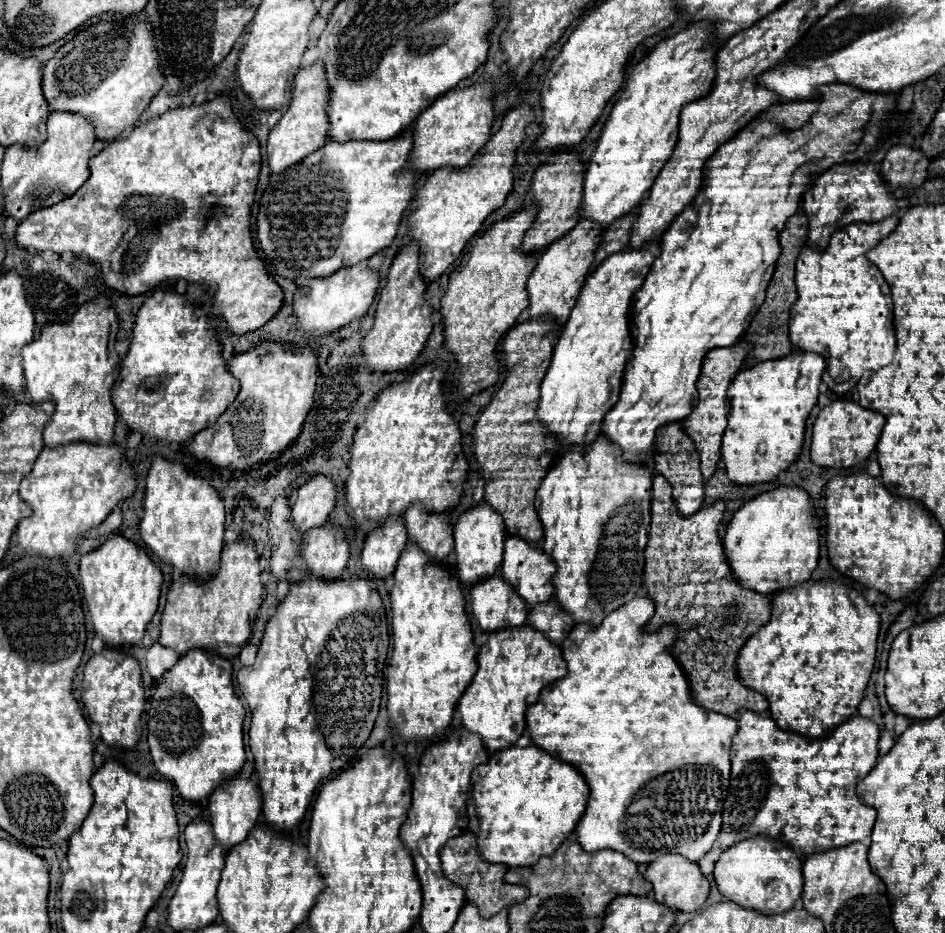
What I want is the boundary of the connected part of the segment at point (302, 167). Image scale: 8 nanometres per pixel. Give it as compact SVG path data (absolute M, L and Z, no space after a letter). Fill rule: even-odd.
M412 129L404 131L388 143L356 141L332 143L310 153L300 163L288 167L280 175L270 177L270 185L260 199L258 209L258 239L266 255L270 271L276 277L324 277L340 267L350 267L370 259L374 253L386 249L398 231L404 211L414 199L416 171L408 171L408 155L412 153Z

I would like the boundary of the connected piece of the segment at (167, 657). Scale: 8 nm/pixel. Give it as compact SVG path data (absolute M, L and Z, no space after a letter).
M158 641L146 653L146 669L150 671L150 675L154 679L160 679L164 675L164 671L168 671L176 661L178 661L176 653L172 649L160 645Z

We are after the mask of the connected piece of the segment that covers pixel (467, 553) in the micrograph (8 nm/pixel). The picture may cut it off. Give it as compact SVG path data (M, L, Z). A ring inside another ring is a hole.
M482 501L478 505L472 505L454 525L454 543L456 543L456 555L458 555L458 577L466 585L474 585L490 575L494 575L500 569L502 555L504 555L504 519L492 509L490 503Z

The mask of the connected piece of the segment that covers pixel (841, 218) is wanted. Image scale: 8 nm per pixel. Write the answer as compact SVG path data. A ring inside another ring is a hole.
M844 163L834 165L818 175L802 199L802 211L808 215L808 245L826 249L828 239L840 227L850 223L882 221L898 211L896 199L890 197L880 173L872 163Z

